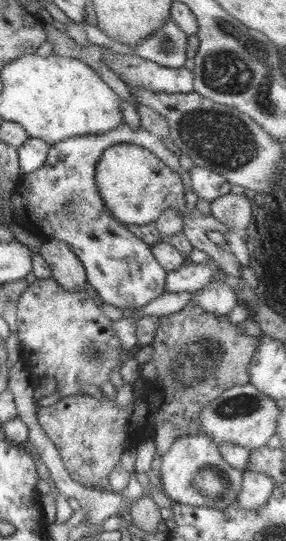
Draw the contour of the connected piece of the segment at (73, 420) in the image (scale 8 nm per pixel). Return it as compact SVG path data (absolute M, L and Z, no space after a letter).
M189 302L178 313L160 317L160 327L157 328L150 344L153 347L150 362L156 368L156 376L150 379L146 377L137 379L144 383L144 389L137 396L134 395L133 402L128 407L120 409L114 397L74 395L61 398L53 405L41 407L37 411L37 421L58 448L65 469L73 481L97 490L108 489L110 473L119 463L127 442L137 446L142 441L152 438L154 428L166 421L176 425L178 437L185 436L190 433L191 425L200 425L200 414L206 404L220 397L228 388L248 384L250 379L248 367L258 345L260 338L240 333L237 325L228 318L228 314L218 316L206 311L197 303Z

